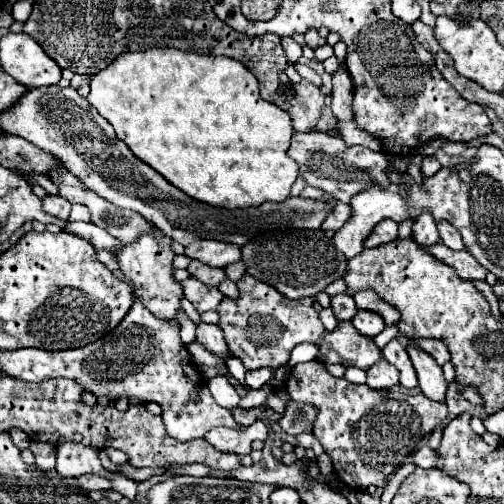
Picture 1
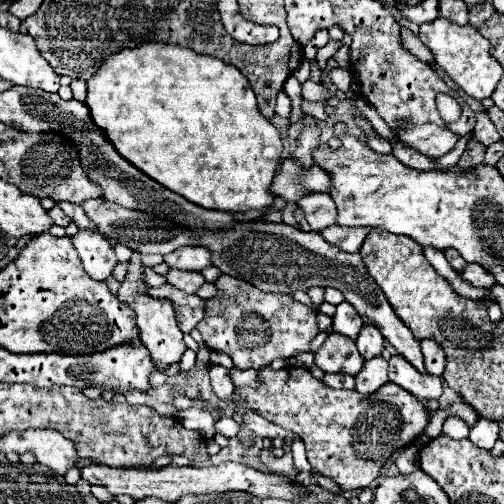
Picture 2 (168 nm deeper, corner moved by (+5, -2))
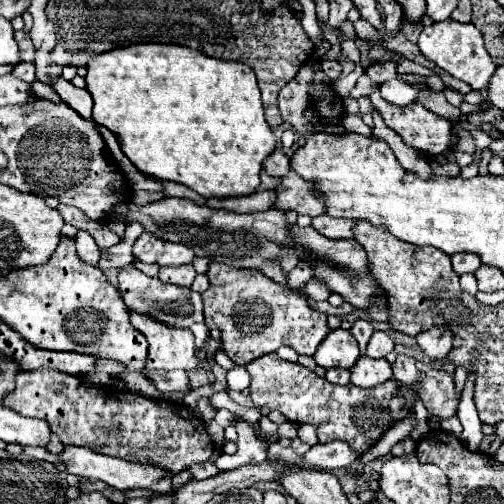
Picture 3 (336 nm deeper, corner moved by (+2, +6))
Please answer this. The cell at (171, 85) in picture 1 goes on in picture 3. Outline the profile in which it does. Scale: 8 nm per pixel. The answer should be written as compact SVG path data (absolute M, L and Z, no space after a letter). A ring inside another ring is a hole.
M132 44L114 48L94 56L86 68L86 90L94 98L92 120L116 136L122 152L142 174L184 184L204 198L256 192L262 160L276 148L276 138L264 120L260 90L252 68L240 62L216 60L174 44Z

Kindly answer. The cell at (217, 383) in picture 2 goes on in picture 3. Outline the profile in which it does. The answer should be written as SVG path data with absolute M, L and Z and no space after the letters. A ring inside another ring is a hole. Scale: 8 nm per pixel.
M236 418L236 430L238 430L238 452L228 456L228 458L216 458L216 466L220 470L234 470L240 468L242 464L262 464L266 462L266 450L268 444L262 442L250 424L242 418Z

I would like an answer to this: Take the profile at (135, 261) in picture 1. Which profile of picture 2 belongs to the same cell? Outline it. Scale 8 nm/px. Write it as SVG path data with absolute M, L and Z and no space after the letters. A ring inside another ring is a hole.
M133 252L131 260L129 260L129 270L127 270L127 276L125 280L121 282L121 288L119 288L119 300L127 302L133 306L135 314L137 314L137 326L139 326L139 338L141 342L149 348L149 354L153 358L153 362L165 370L169 368L171 364L179 362L183 352L185 352L185 342L183 342L183 332L179 330L179 324L177 324L177 312L175 312L175 306L165 300L165 298L153 298L147 294L147 288L149 284L143 280L143 262L141 262L141 254L139 252Z

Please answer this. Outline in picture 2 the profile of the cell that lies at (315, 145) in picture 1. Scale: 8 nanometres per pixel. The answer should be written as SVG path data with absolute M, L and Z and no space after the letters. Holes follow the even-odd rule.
M291 156L281 162L281 170L273 180L273 194L285 198L287 202L297 202L309 192L331 192L331 176L321 166L313 164L303 168Z

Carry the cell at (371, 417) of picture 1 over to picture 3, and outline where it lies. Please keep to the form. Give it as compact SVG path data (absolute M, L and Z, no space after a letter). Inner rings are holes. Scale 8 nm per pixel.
M268 354L262 358L256 358L246 366L252 382L250 382L250 398L256 408L268 408L282 412L290 422L294 424L312 424L318 426L318 440L322 444L332 440L344 440L350 444L350 448L356 448L356 452L364 454L372 442L376 442L376 436L380 436L388 426L388 402L396 394L396 380L388 380L384 384L378 384L376 388L358 388L354 384L336 386L330 384L326 378L318 378L314 372L300 364L292 364L286 360L278 360L276 354Z

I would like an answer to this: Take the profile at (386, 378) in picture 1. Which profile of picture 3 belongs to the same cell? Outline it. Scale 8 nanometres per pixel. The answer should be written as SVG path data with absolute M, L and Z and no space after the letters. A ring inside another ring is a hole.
M368 356L358 358L358 362L354 364L354 368L350 370L350 382L354 386L362 386L362 388L372 388L378 384L384 384L388 380L392 380L392 366L386 360L372 360Z

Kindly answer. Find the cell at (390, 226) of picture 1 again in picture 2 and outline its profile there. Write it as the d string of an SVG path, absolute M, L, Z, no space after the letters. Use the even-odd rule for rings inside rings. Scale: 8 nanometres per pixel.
M333 224L321 232L321 236L329 242L341 248L343 252L357 252L361 244L365 242L371 228L345 228L339 224Z

